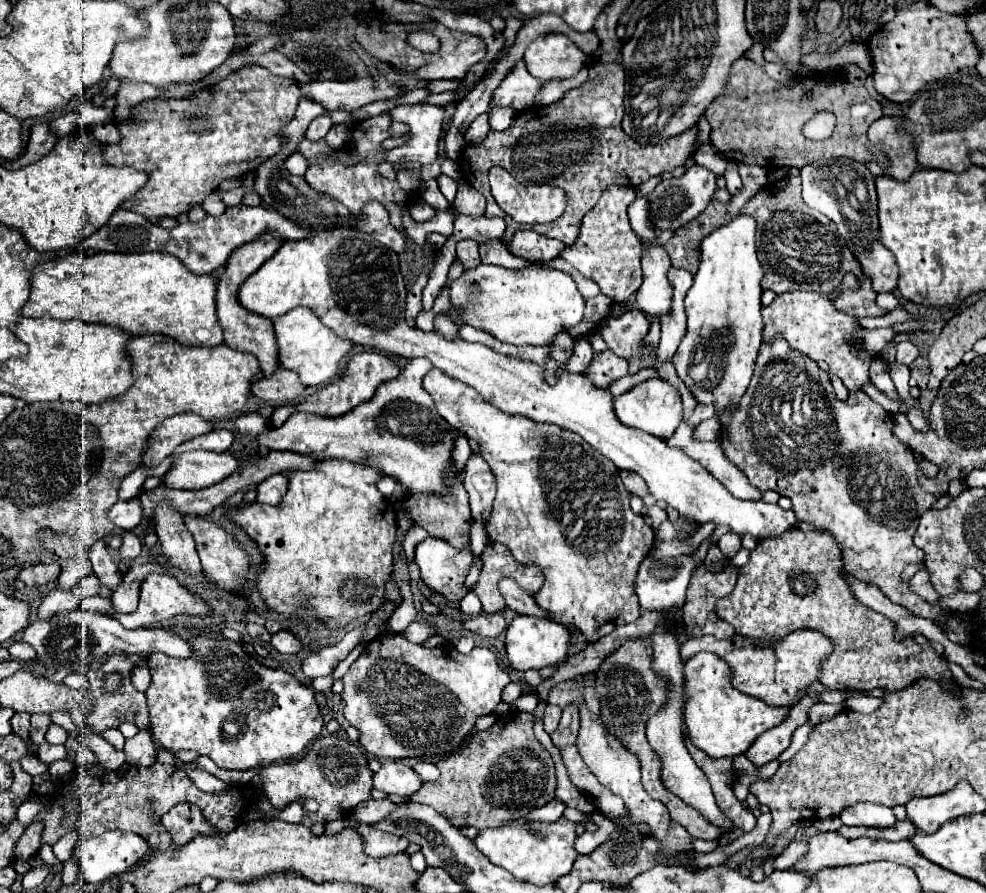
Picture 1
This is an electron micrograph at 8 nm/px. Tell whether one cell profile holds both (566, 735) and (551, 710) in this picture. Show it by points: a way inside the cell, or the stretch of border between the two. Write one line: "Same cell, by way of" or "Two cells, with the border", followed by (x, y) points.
Two cells, with the border (550, 734), (552, 734), (558, 728), (558, 723), (560, 722), (563, 713), (563, 708)

